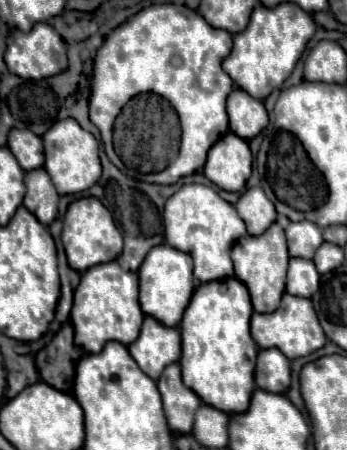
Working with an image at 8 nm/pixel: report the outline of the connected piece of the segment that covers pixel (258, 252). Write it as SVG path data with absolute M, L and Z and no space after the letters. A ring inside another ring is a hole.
M275 221L263 235L245 235L235 243L231 251L231 259L235 265L235 275L239 281L243 281L251 295L251 305L257 313L271 313L279 307L281 295L285 291L285 279L287 279L287 241L283 227Z

